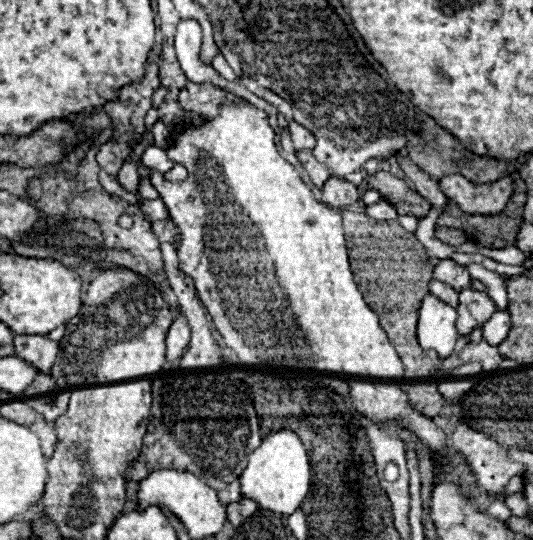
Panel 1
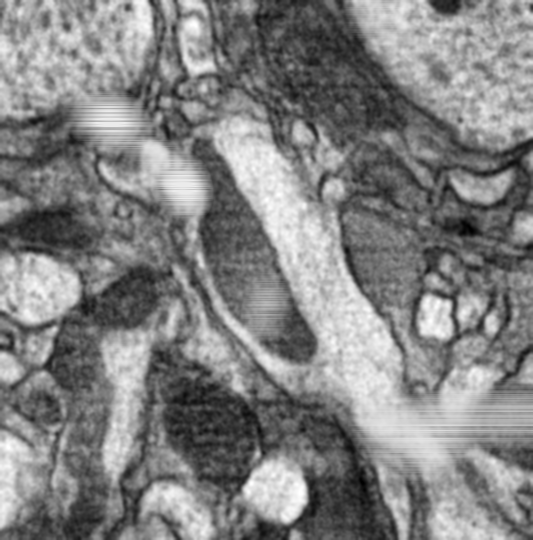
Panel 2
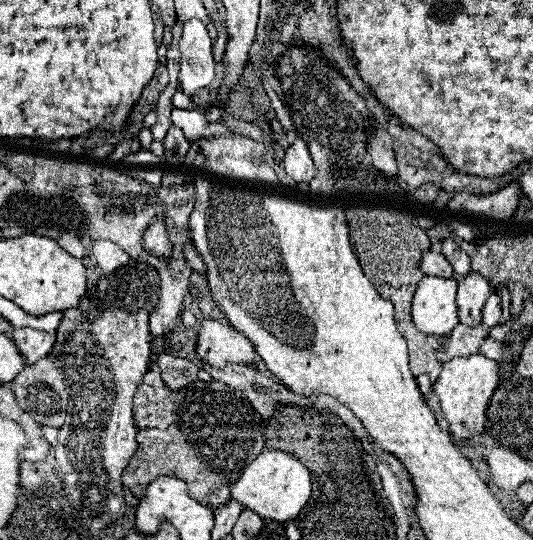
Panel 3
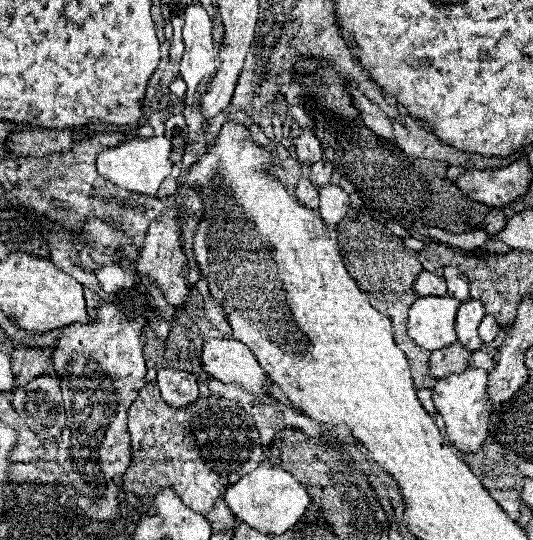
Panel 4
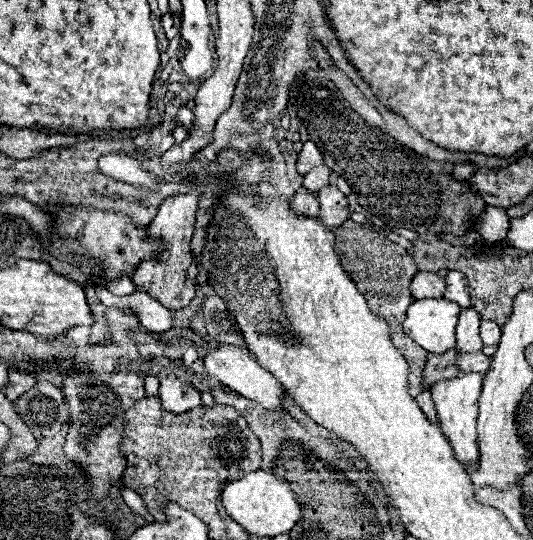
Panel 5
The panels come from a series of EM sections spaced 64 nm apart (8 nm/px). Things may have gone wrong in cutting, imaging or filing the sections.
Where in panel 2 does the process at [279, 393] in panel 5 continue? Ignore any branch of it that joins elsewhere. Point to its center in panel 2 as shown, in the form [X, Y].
[208, 347]

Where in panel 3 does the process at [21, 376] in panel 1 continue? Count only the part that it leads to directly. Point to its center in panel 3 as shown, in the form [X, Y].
[3, 361]

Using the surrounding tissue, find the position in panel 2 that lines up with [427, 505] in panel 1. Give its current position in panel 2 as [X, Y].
[429, 521]

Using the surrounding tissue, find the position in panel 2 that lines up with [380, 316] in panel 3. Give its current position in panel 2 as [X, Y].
[378, 329]

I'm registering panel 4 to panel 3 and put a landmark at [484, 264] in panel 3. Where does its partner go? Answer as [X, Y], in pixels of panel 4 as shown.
[482, 284]

